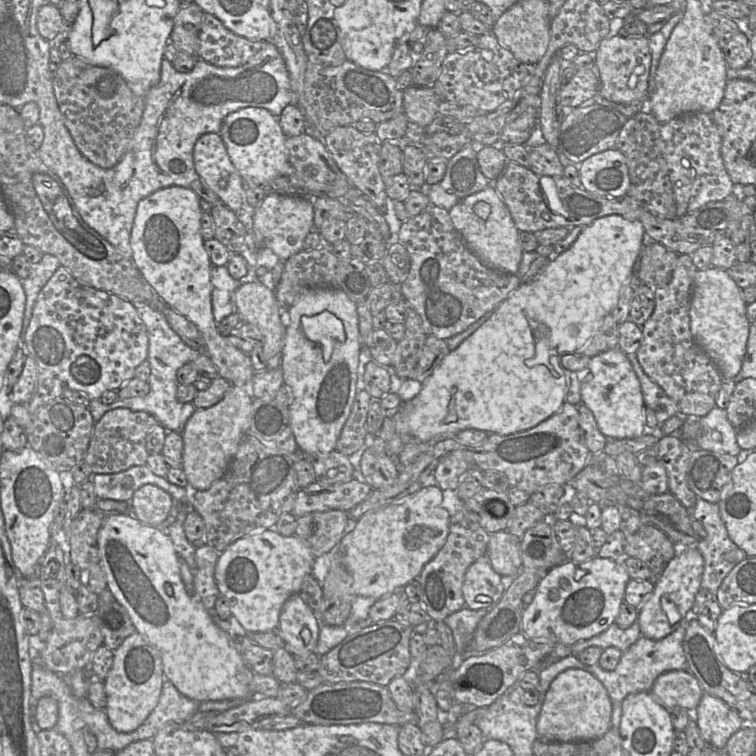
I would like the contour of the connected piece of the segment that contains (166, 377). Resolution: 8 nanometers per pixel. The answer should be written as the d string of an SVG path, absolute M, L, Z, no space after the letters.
M132 302L137 312L146 326L148 334L148 357L150 365L150 376L147 381L149 392L143 397L118 398L112 404L106 405L99 400L90 400L89 411L94 422L97 422L107 411L117 408L128 408L132 411L144 411L156 418L166 431L182 433L188 419L195 412L196 407L192 403L181 403L178 401L176 393L179 383L177 381L177 371L187 363L196 360L205 352L199 352L185 344L181 338L173 331L162 312L148 303Z

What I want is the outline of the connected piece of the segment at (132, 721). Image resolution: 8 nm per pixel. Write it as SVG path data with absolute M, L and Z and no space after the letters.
M137 631L112 651L113 663L103 680L106 694L104 711L113 729L117 732L129 733L146 720L159 701L165 680L162 660L158 650Z

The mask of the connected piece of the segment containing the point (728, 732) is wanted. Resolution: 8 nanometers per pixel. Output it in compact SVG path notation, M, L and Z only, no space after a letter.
M704 693L694 714L690 713L700 730L705 743L712 748L725 751L728 739L743 725L740 714L723 700Z

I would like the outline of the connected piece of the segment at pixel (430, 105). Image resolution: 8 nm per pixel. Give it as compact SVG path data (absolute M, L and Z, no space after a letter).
M411 86L403 90L403 112L410 124L425 130L437 117L440 97L430 87Z

